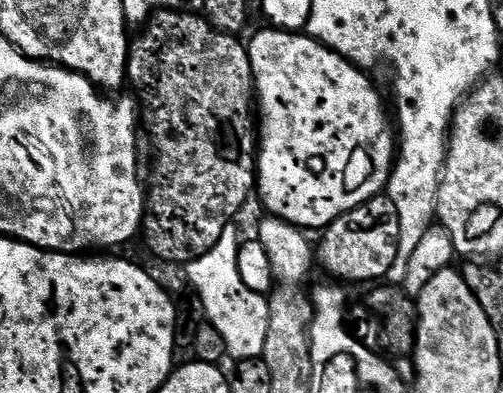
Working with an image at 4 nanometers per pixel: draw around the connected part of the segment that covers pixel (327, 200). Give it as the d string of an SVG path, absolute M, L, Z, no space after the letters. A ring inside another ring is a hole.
M267 29L247 40L252 62L254 99L258 104L258 195L269 216L298 228L328 228L338 217L370 202L387 188L398 154L398 139L365 72L307 33Z

